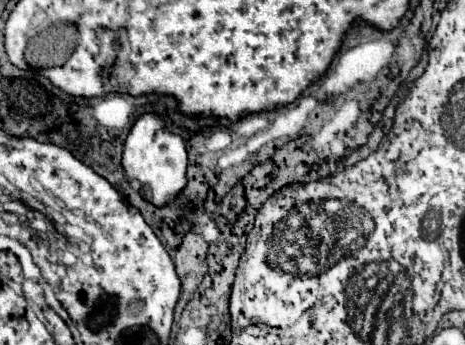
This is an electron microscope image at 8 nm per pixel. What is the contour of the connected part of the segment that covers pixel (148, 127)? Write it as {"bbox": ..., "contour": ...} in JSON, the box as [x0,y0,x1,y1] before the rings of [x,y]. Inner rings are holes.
{"bbox":[123,112,187,206],"contour":[[[145,112],[135,120],[127,134],[123,150],[123,168],[129,178],[141,182],[141,196],[145,200],[153,202],[155,206],[163,206],[173,200],[187,184],[185,140],[179,134],[171,134],[169,130],[165,130],[165,122],[157,114]]]}

